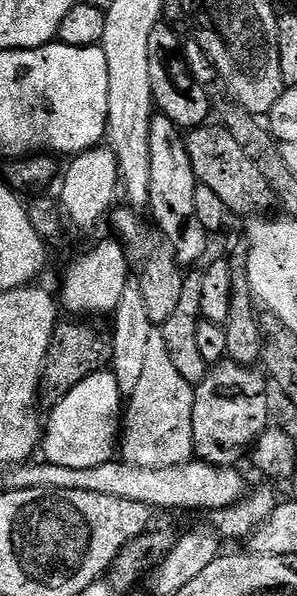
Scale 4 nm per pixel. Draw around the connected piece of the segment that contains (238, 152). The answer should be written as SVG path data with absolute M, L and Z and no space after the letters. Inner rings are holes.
M205 125L189 130L186 135L190 165L199 186L211 189L222 205L228 207L233 216L248 215L256 217L268 213L274 206L274 196L266 179L258 173L257 166L246 157L246 152L224 126Z

